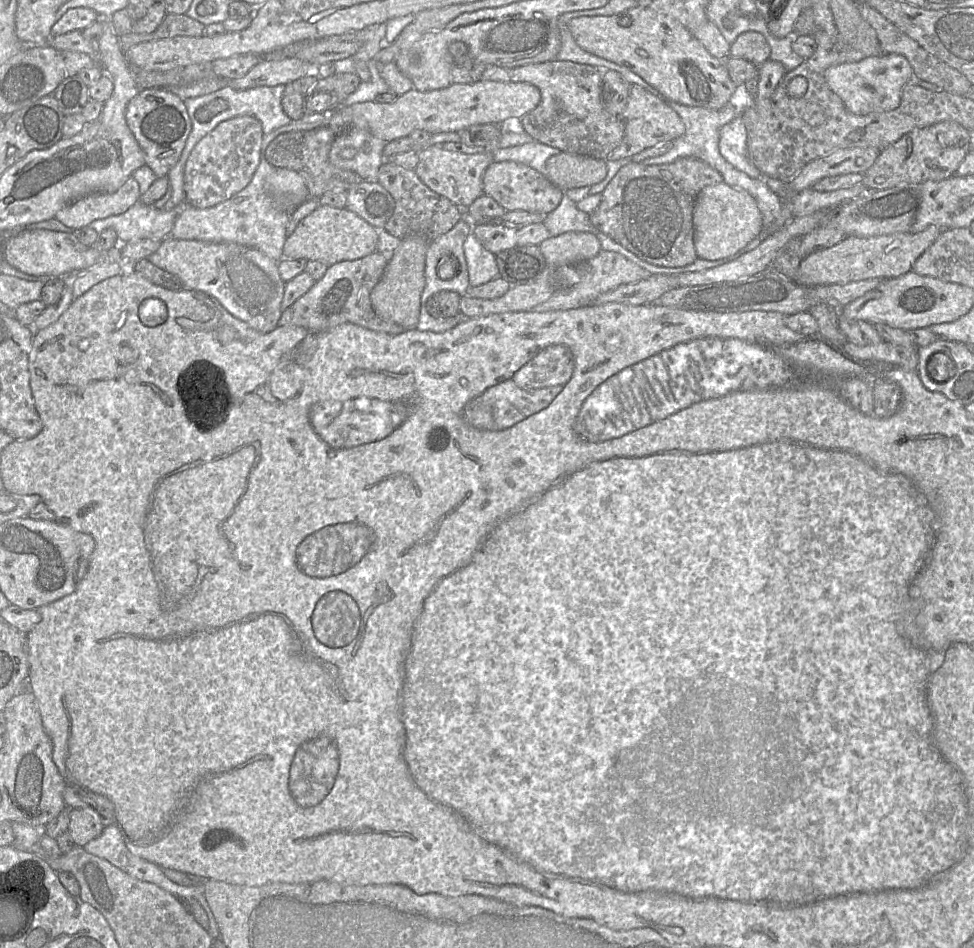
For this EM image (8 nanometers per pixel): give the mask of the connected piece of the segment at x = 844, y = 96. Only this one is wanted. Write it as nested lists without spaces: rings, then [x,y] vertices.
[[[900,54],[870,56],[858,62],[834,65],[824,74],[830,89],[842,99],[845,107],[856,115],[896,109],[900,105],[902,90],[912,75],[910,62]]]

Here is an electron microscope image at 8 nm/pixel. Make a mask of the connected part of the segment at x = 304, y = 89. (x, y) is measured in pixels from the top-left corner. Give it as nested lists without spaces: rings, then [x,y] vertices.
[[[314,73],[286,84],[282,96],[282,108],[292,121],[302,120],[307,115],[307,99],[309,91],[318,81]]]

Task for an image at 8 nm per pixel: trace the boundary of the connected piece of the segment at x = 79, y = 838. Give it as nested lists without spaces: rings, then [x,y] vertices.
[[[90,807],[70,809],[68,832],[75,845],[83,847],[89,841],[97,838],[103,831],[107,821],[102,819]]]

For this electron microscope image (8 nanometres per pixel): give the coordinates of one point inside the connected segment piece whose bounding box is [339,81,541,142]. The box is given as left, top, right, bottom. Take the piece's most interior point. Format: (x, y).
(458, 106)

